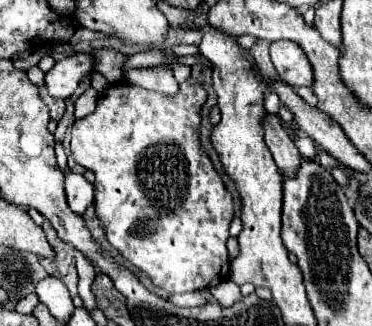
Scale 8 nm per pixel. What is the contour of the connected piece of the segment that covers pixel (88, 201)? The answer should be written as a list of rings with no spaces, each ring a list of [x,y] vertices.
[[[70,173],[64,179],[64,187],[66,187],[68,205],[74,213],[82,215],[86,211],[86,207],[94,203],[94,185],[84,175]]]

